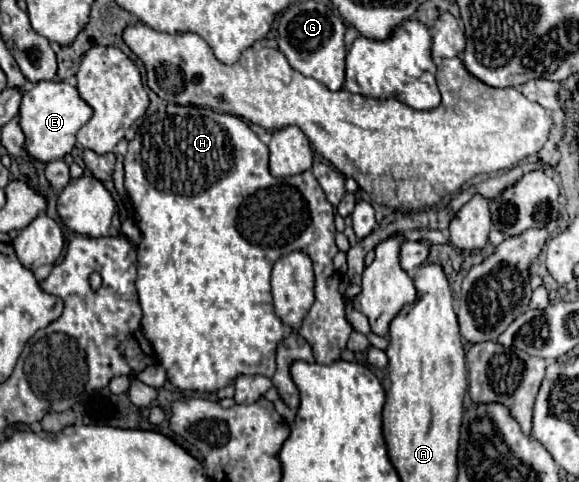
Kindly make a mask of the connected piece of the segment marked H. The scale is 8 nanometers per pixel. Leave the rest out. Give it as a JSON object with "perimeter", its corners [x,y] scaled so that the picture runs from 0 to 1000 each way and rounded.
{"perimeter":[[[285,216],[240,253],[233,286],[223,295],[216,390],[233,436],[233,465],[247,490],[237,510],[233,585],[247,643],[244,680],[302,805],[371,813],[416,776],[472,780],[478,710],[503,693],[503,676],[475,651],[465,568],[482,527],[496,527],[506,515],[527,523],[547,556],[544,631],[516,676],[516,693],[541,714],[551,755],[585,747],[610,676],[596,660],[585,573],[575,568],[575,531],[585,523],[575,506],[579,440],[534,353],[489,373],[475,369],[461,353],[458,299],[413,241],[340,220]]]}

